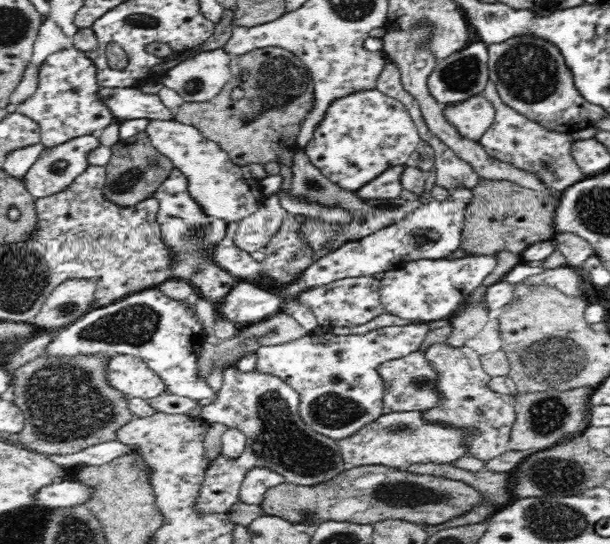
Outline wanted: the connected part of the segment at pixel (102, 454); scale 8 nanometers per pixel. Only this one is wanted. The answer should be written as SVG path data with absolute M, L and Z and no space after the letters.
M108 441L106 443L98 443L87 447L78 453L70 453L70 455L45 455L54 460L54 463L65 466L67 469L75 470L81 466L97 466L110 463L116 457L130 454L137 451L137 447L130 443L118 441Z

